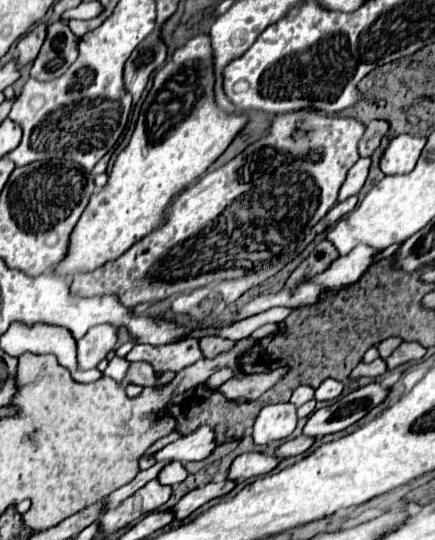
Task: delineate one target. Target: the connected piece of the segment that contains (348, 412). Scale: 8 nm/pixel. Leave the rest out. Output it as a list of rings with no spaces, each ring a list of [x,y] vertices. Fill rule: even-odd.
[[[372,382],[368,386],[362,386],[334,402],[332,406],[320,408],[314,414],[308,416],[308,422],[302,430],[302,436],[310,438],[322,438],[328,434],[336,434],[350,424],[358,422],[368,410],[372,410],[376,404],[380,404],[388,394],[388,388],[382,388],[380,384]]]

